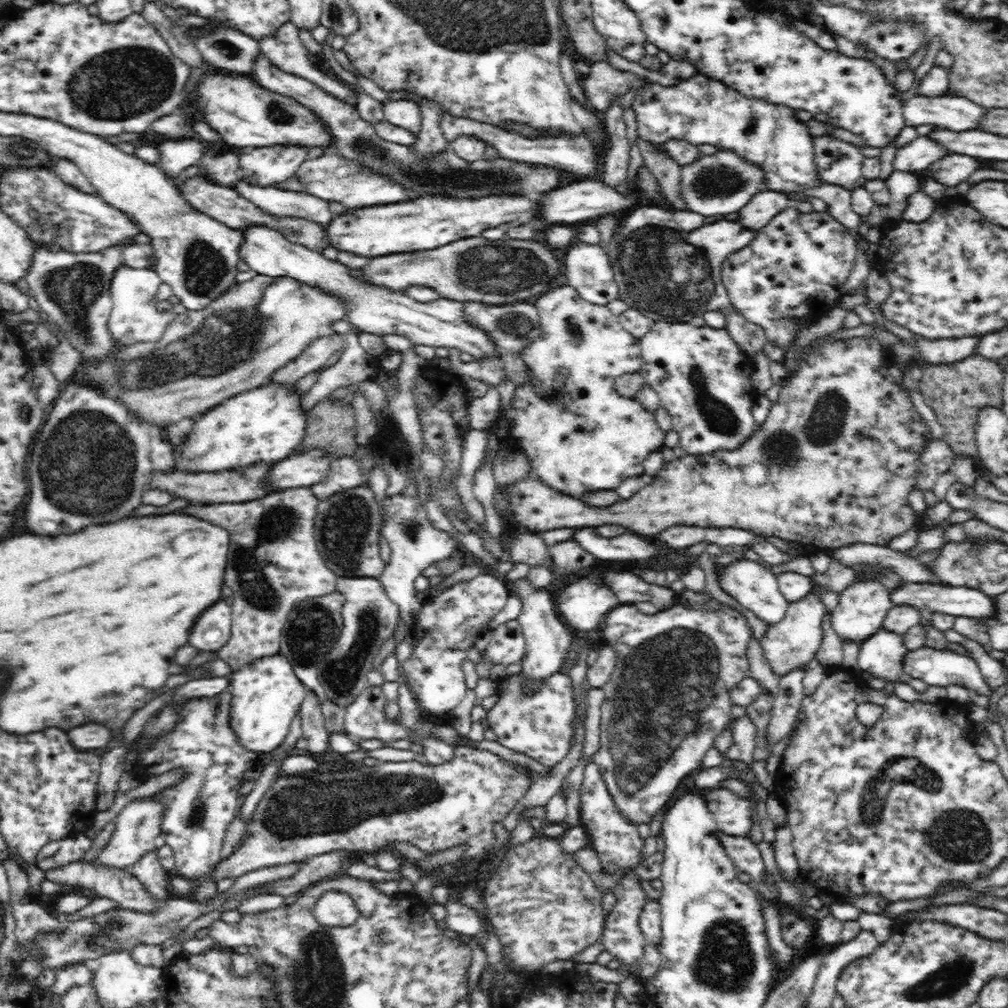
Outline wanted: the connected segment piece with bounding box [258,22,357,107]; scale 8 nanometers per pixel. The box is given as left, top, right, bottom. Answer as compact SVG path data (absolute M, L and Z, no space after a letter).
M286 22L284 26L280 26L280 28L276 30L276 34L274 34L274 36L268 36L268 38L262 38L262 40L258 40L258 45L260 45L262 54L266 55L268 61L270 61L272 65L276 65L278 69L282 69L282 71L294 76L302 76L302 78L314 83L314 85L326 91L326 93L356 107L356 89L351 87L349 84L345 84L344 82L340 82L337 79L335 80L330 78L328 74L324 74L318 70L316 66L314 66L314 62L310 60L310 56L308 56L308 49L306 49L306 46L304 46L302 40L300 39L298 29L299 28L294 23Z

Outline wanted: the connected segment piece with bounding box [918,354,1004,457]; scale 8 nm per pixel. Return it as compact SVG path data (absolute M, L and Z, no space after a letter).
M974 354L950 364L930 365L923 370L919 380L919 392L923 401L932 408L937 421L944 429L944 440L951 448L966 448L968 456L977 456L975 441L976 414L982 406L991 404L994 408L1002 408L1002 384L1004 373L996 360L982 358Z

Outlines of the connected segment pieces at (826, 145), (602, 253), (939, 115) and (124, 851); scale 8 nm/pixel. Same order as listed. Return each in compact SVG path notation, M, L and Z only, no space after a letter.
M828 135L814 138L813 147L818 177L828 184L852 191L854 182L861 177L865 158L860 149Z
M576 240L565 252L564 278L578 295L598 305L619 306L619 288L614 280L613 265L604 247L598 244L584 244Z
M912 96L904 100L901 109L905 126L930 125L950 132L978 130L986 114L982 106L960 96Z
M142 797L130 801L114 818L116 825L109 843L102 848L92 863L127 870L146 852L164 845L165 841L161 836L162 831L160 831L160 823L162 823L165 814L164 810L166 810L166 805L158 799L152 799L152 797Z

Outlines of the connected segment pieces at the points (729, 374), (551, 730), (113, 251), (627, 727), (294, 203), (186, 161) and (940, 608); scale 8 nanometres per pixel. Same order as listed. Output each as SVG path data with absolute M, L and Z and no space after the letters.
M654 321L642 338L642 373L645 383L657 393L661 406L671 416L672 430L679 434L679 444L688 455L734 450L745 443L759 427L752 411L757 397L752 384L752 359L729 336L726 329L708 325L698 328L688 322Z
M522 672L497 684L499 701L487 710L485 726L493 730L502 746L524 753L548 768L556 766L568 754L574 736L576 704L570 676L556 672L538 690L530 689Z
M36 243L30 268L24 279L39 308L49 315L82 358L101 360L111 357L119 348L108 328L113 302L110 298L110 282L116 268L123 262L122 251L126 246L114 244L100 252L50 251L48 243Z
M684 590L680 593L681 604L669 610L659 611L653 616L642 614L634 605L621 604L614 608L606 616L606 628L603 628L605 642L611 646L617 654L617 661L614 673L610 676L610 681L603 687L605 699L600 708L600 746L591 758L592 763L596 763L603 774L604 782L608 787L609 793L614 799L616 808L620 815L626 817L632 825L649 825L652 818L666 808L666 804L672 800L674 792L680 788L686 778L692 777L696 769L701 768L705 752L714 744L714 739L731 721L730 708L732 708L730 693L737 689L738 684L742 683L749 676L750 652L747 650L748 641L752 638L753 632L748 626L747 620L740 612L720 605L716 600L710 598L706 593L694 593Z
M240 180L234 189L249 202L256 204L258 208L276 217L290 216L305 218L317 222L323 227L330 224L332 212L326 200L316 196L292 190L283 190L272 187L252 186L245 180Z
M192 139L168 140L160 144L159 159L157 165L168 178L174 178L188 166L194 166L199 158L208 150L212 149L214 143L194 141Z
M908 583L892 590L890 601L892 601L893 606L910 605L910 607L914 607L914 609L923 612L923 615L926 614L927 616L931 613L940 613L954 617L964 616L978 620L990 620L996 614L996 597L986 596L983 592L965 587Z

